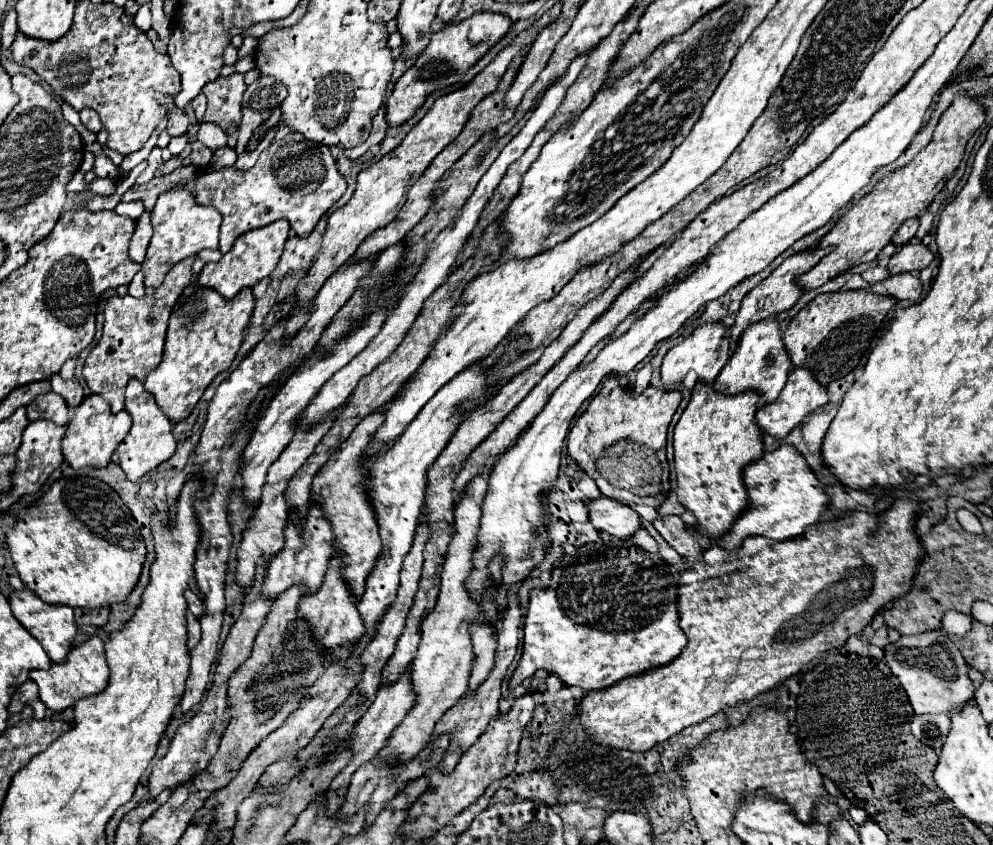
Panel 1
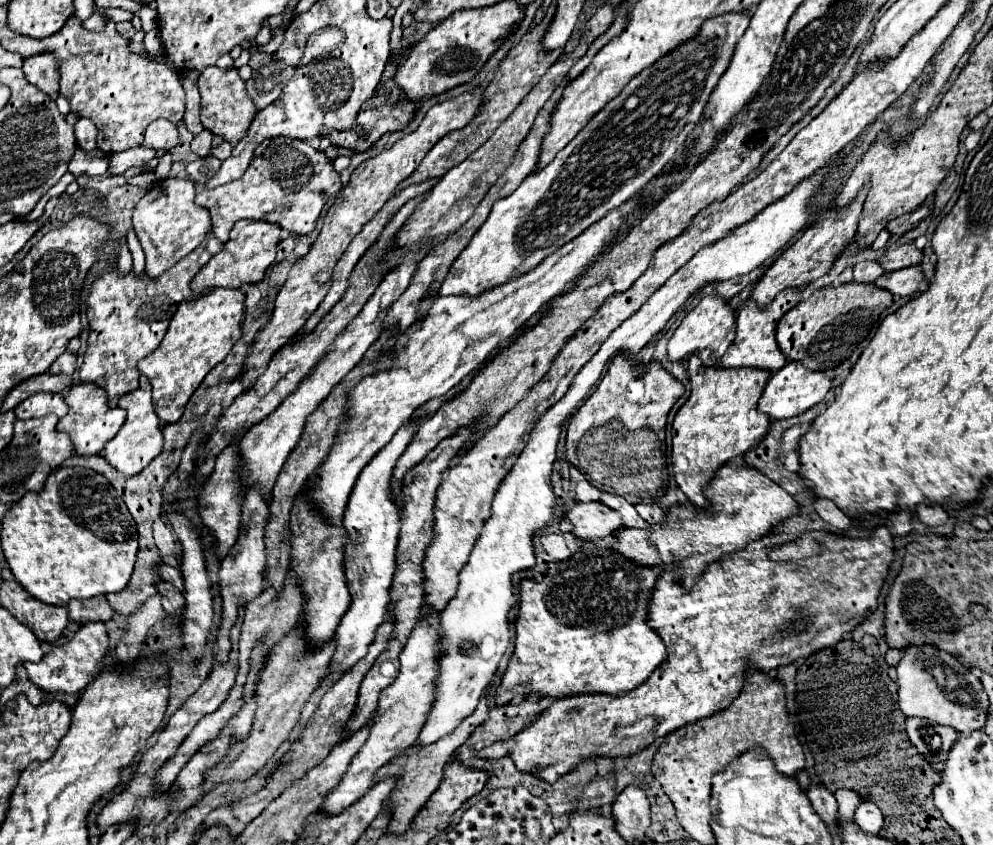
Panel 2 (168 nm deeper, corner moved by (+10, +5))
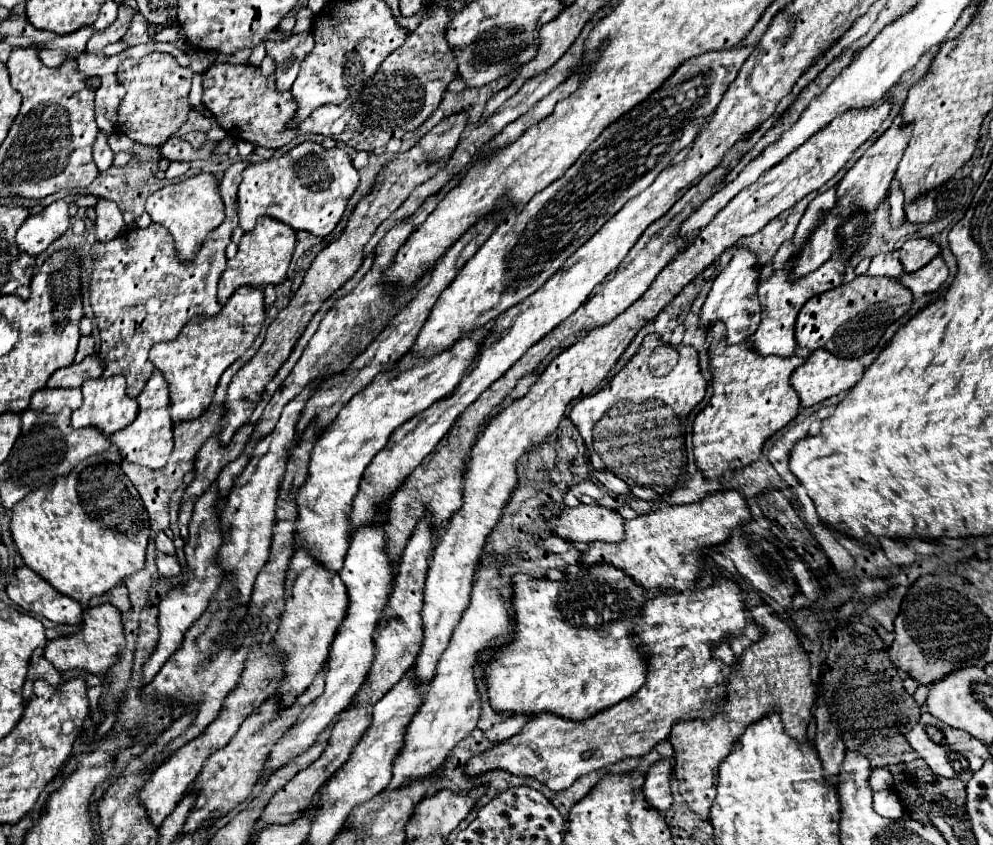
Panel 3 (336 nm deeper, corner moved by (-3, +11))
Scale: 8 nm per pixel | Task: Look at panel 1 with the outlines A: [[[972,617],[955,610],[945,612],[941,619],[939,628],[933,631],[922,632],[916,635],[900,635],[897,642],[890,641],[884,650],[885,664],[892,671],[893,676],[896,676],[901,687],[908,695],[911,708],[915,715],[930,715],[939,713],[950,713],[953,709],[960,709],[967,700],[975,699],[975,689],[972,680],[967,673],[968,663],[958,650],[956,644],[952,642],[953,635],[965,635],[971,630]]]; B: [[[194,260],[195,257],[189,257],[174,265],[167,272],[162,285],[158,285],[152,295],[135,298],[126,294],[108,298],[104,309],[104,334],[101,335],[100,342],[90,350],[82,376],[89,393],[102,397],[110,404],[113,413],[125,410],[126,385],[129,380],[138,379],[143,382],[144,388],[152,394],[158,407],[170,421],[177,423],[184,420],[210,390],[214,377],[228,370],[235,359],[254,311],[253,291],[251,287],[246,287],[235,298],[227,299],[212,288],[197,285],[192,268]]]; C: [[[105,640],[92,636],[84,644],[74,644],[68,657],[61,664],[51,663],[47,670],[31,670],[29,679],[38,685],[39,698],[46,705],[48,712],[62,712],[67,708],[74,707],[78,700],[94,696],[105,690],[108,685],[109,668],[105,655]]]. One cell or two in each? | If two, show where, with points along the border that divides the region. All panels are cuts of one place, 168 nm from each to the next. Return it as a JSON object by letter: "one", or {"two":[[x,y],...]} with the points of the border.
{"A":"one","B":{"two":[[194,282],[185,287],[173,304],[167,321],[161,359],[145,378],[144,382]]},"C":"one"}

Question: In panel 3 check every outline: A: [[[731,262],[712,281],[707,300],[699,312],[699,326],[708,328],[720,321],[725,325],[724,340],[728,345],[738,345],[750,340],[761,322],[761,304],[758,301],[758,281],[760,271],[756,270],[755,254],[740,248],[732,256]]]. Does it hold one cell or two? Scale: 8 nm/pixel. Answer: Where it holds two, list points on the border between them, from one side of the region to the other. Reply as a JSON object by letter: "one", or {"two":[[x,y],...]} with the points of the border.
{"A":"one"}

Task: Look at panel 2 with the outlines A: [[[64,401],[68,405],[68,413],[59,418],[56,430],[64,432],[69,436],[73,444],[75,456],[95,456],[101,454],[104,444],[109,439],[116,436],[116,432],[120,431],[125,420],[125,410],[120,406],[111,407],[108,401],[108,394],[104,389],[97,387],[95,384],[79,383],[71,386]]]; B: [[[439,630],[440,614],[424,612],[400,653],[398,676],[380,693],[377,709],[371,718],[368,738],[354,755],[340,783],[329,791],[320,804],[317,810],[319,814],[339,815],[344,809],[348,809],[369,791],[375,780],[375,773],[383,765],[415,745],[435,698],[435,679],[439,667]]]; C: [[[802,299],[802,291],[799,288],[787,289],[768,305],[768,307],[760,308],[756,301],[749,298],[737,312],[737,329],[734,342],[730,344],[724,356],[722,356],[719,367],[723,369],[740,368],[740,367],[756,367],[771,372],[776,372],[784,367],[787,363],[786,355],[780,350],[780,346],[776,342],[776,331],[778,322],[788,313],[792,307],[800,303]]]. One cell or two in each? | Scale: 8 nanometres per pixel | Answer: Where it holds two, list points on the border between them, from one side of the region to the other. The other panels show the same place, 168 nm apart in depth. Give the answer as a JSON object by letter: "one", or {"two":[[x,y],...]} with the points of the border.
{"A":"one","B":"one","C":"one"}

